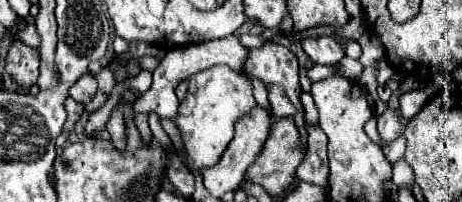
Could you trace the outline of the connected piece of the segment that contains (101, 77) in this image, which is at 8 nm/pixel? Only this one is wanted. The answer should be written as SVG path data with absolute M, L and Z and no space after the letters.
M101 68L95 76L97 84L99 84L99 90L105 92L105 94L111 94L111 90L115 88L115 78L113 78L113 72L109 68Z

